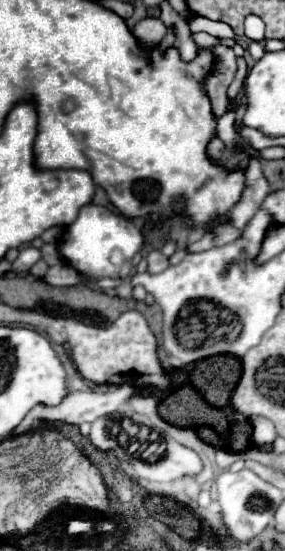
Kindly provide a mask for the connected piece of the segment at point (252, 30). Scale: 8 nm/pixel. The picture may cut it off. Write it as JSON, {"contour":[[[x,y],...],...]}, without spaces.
{"contour":[[[247,16],[245,18],[245,36],[249,40],[257,40],[257,42],[265,40],[265,24],[261,22],[259,16]]]}

